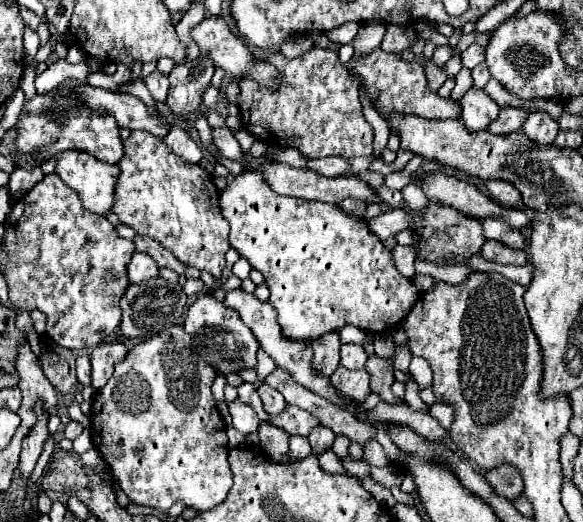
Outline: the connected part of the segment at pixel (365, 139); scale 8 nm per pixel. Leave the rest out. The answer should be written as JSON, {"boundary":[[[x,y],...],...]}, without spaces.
{"boundary":[[[313,47],[311,51],[295,57],[285,59],[281,53],[269,55],[269,61],[283,71],[283,83],[277,91],[265,91],[251,79],[241,79],[241,97],[239,97],[239,111],[241,111],[241,123],[243,127],[255,135],[257,139],[265,141],[273,147],[295,147],[305,157],[317,159],[317,157],[329,157],[329,155],[343,155],[343,157],[361,157],[361,155],[373,155],[373,127],[365,121],[361,113],[359,103],[359,87],[345,71],[345,65],[339,61],[338,54],[331,49]]]}

